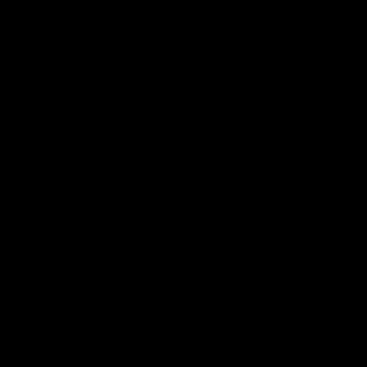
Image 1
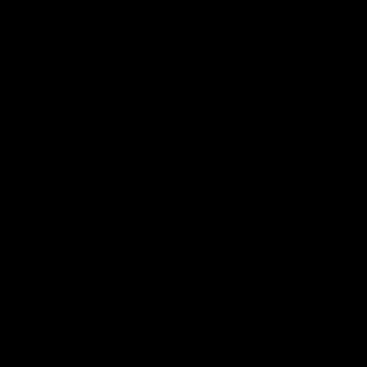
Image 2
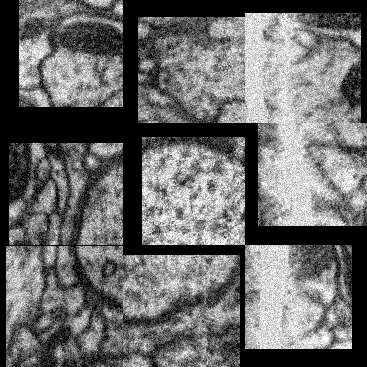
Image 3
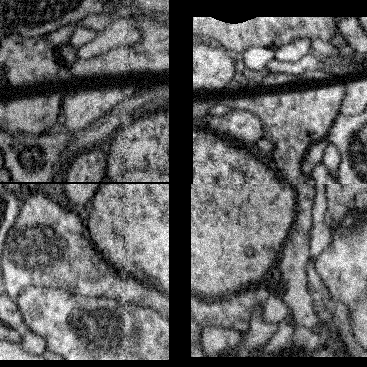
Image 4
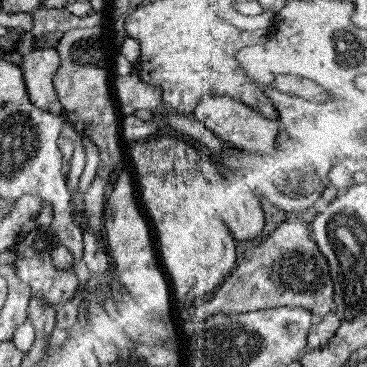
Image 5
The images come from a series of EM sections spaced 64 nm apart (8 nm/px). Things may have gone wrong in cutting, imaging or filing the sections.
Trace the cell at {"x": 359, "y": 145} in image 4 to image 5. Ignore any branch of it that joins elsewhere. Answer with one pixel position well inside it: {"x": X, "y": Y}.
{"x": 16, "y": 143}

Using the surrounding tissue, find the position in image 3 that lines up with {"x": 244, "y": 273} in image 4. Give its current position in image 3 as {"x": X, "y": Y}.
{"x": 115, "y": 288}

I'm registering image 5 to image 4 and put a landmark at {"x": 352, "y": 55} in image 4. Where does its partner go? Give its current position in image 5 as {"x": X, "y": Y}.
{"x": 57, "y": 13}

